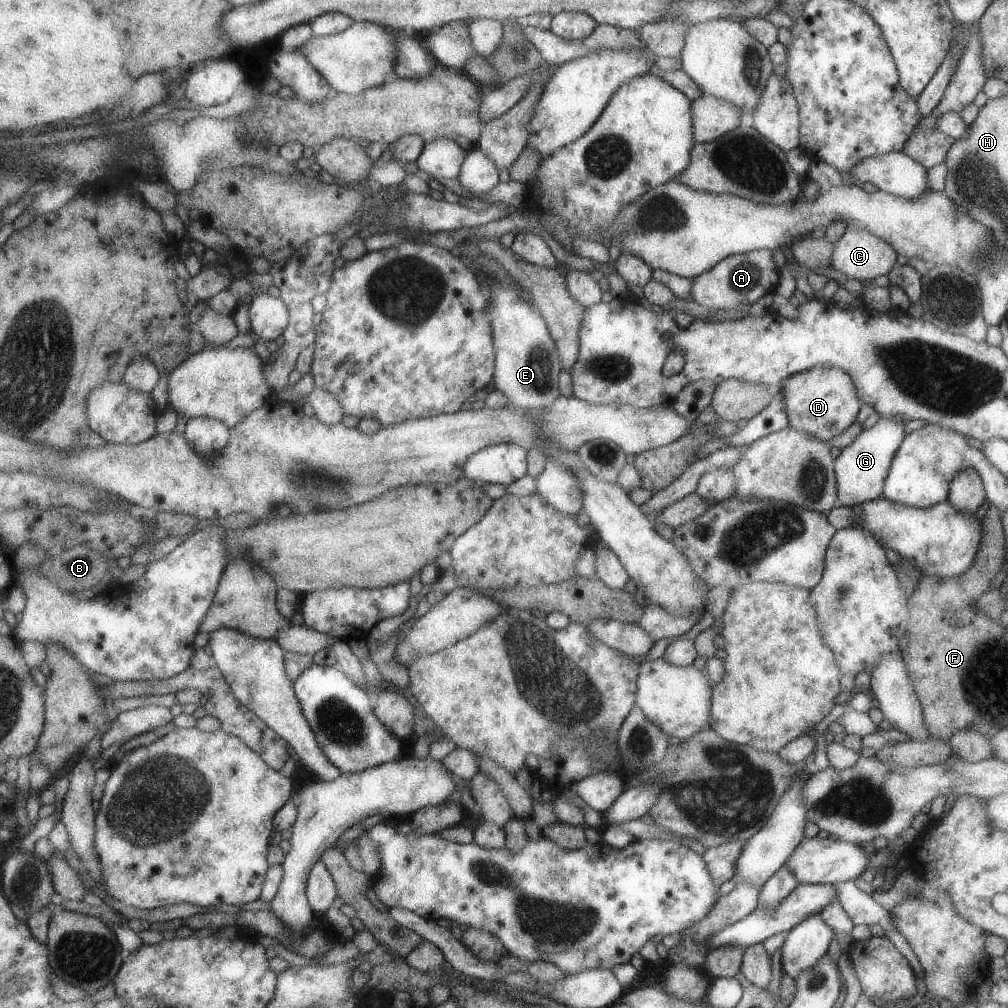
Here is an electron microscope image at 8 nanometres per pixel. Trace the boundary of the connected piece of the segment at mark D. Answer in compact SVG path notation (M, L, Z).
M832 366L812 367L797 372L785 379L777 389L783 394L789 426L827 443L857 422L863 403L852 377L842 368Z

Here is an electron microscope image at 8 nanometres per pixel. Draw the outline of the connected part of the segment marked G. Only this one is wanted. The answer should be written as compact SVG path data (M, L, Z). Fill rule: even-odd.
M880 417L868 430L863 430L852 444L843 448L835 458L838 502L842 507L852 507L882 496L889 468L898 452L906 433L903 431L906 421L897 417Z

